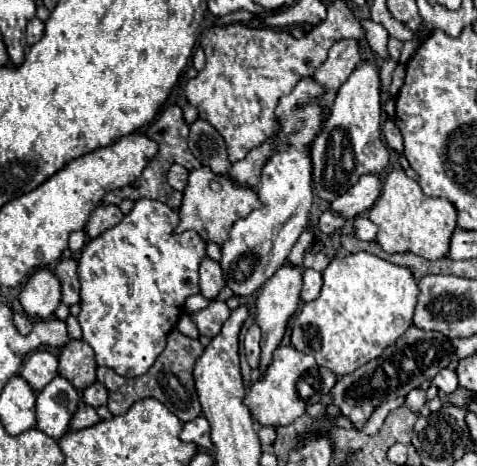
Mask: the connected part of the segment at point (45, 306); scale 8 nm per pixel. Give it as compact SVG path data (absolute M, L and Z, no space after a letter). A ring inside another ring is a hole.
M49 268L35 270L19 294L19 302L31 320L47 320L61 304L61 282Z

